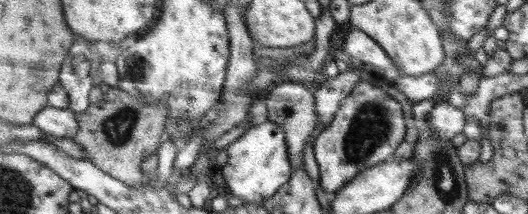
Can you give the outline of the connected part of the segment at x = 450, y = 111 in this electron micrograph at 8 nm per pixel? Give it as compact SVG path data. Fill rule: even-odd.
M451 103L436 104L430 111L430 130L432 134L442 134L453 138L461 134L466 123L465 113Z

